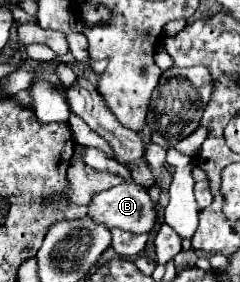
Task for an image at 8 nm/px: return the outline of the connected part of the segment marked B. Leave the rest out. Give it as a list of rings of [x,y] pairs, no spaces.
[[[116,185],[108,191],[92,195],[88,215],[104,227],[118,227],[130,233],[148,233],[156,223],[158,205],[138,185]]]

